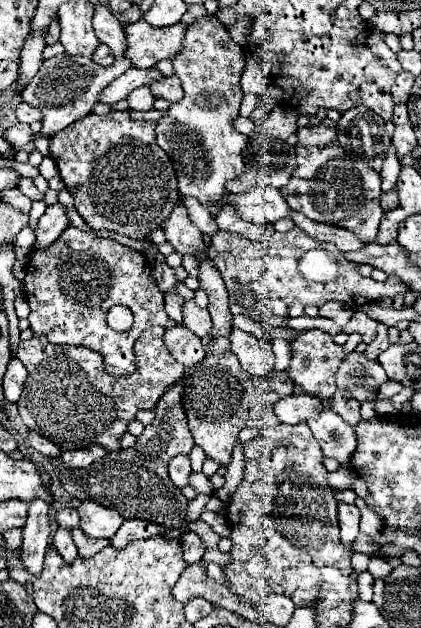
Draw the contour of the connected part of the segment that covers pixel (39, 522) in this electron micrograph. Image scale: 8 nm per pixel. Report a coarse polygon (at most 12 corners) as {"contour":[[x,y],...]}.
{"contour":[[33,499],[23,527],[23,565],[39,575],[49,545],[49,509]]}

